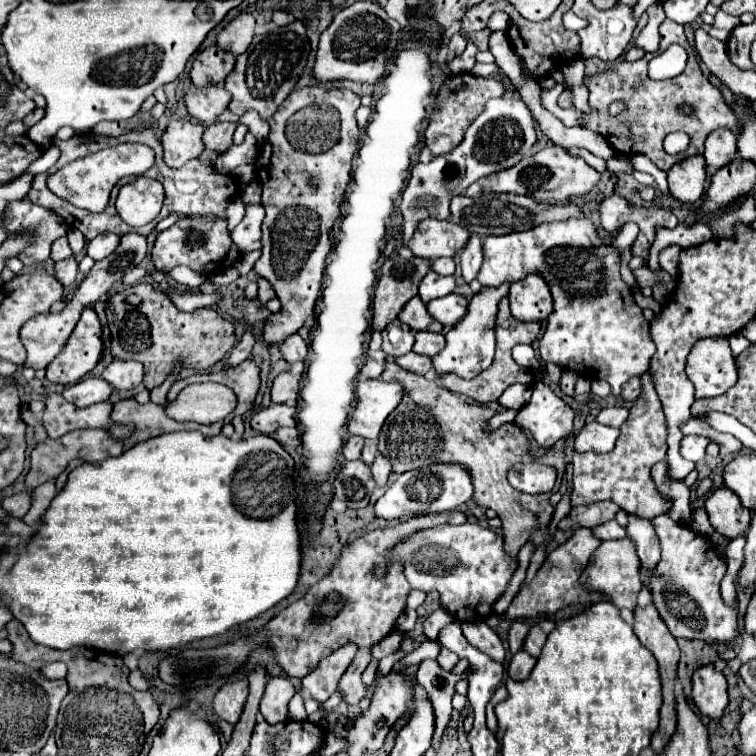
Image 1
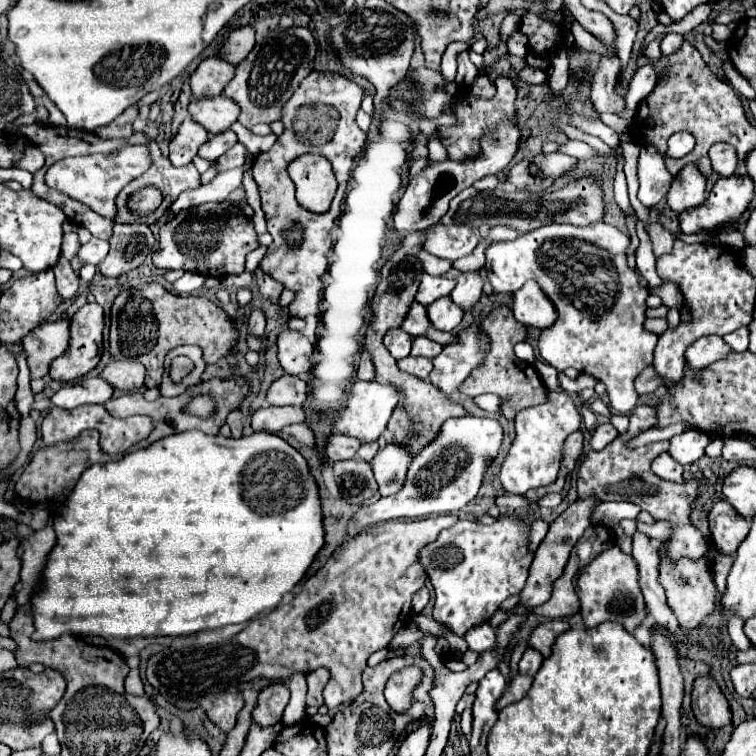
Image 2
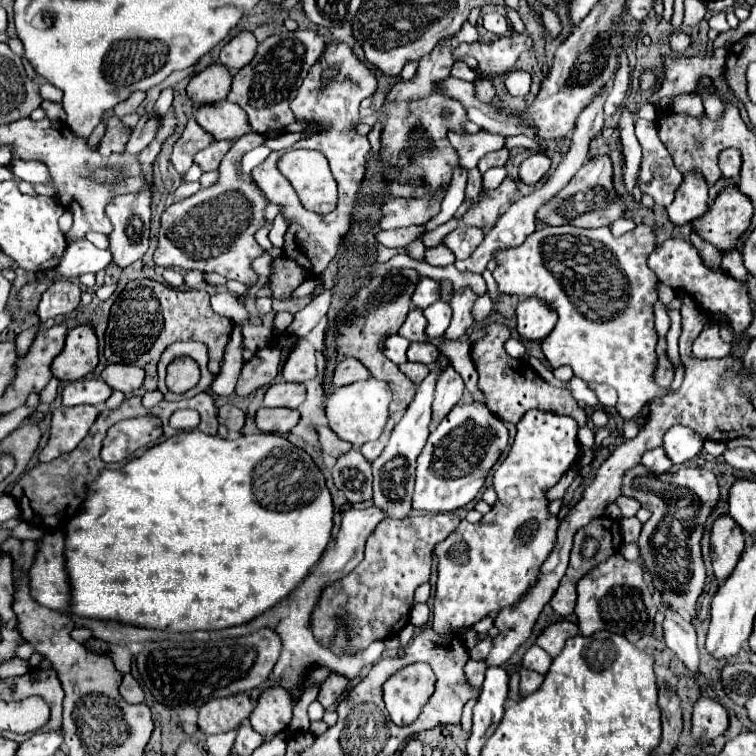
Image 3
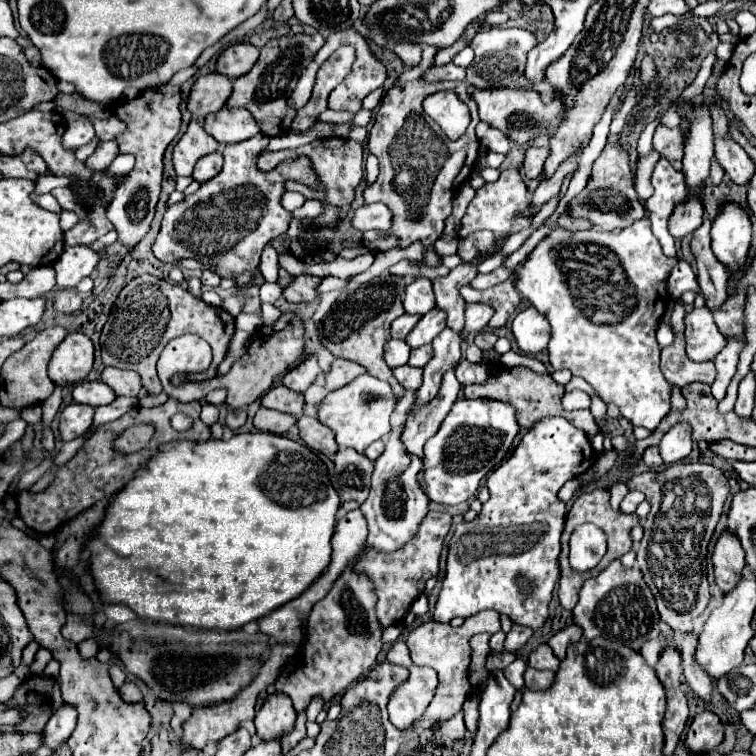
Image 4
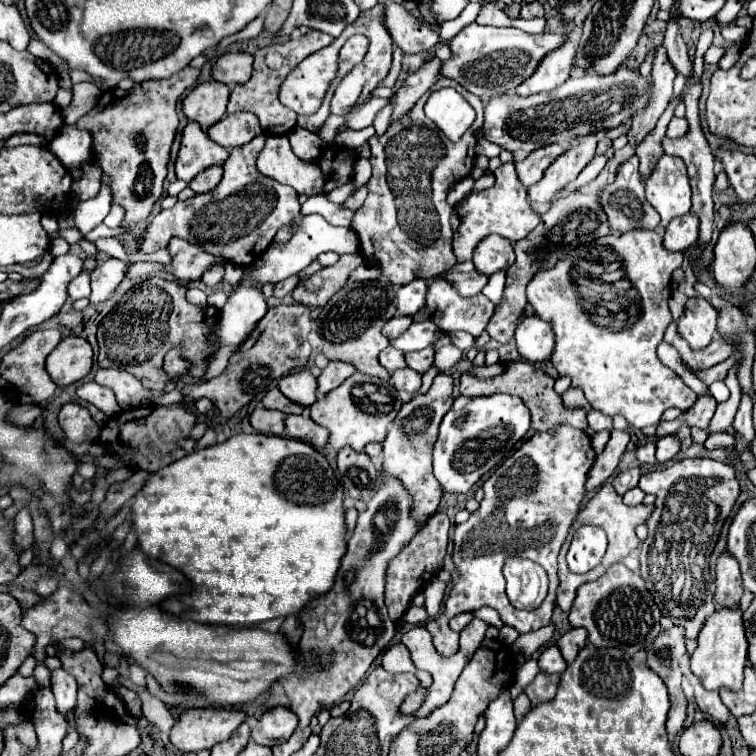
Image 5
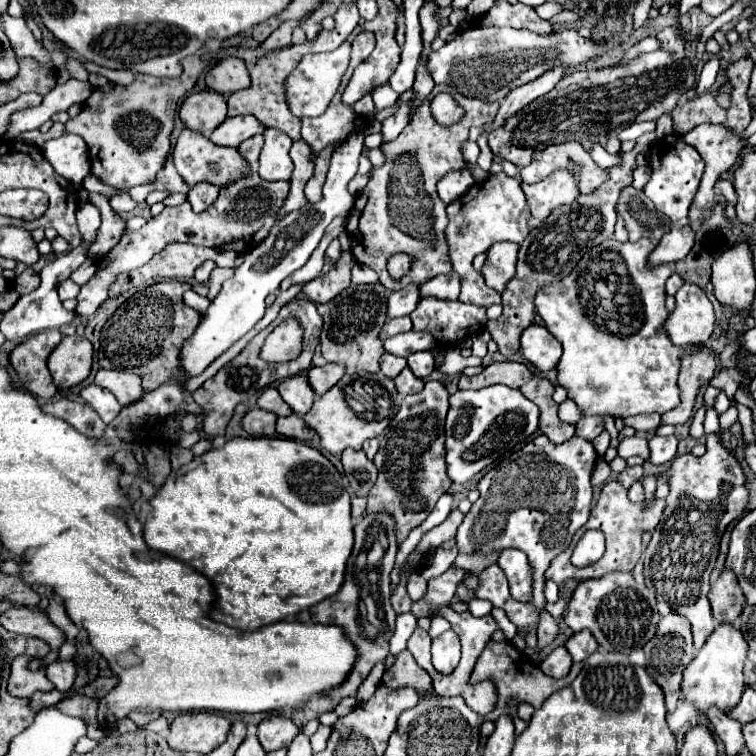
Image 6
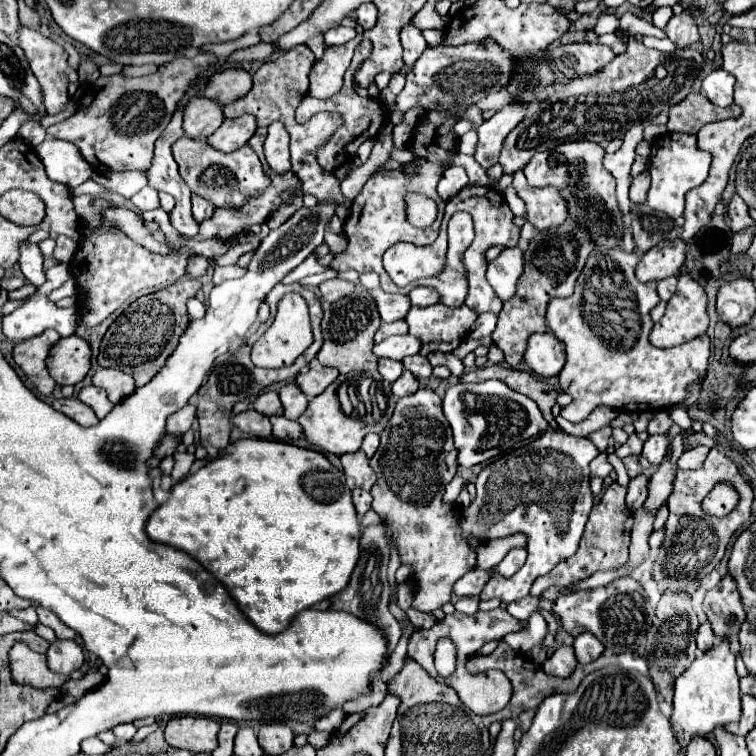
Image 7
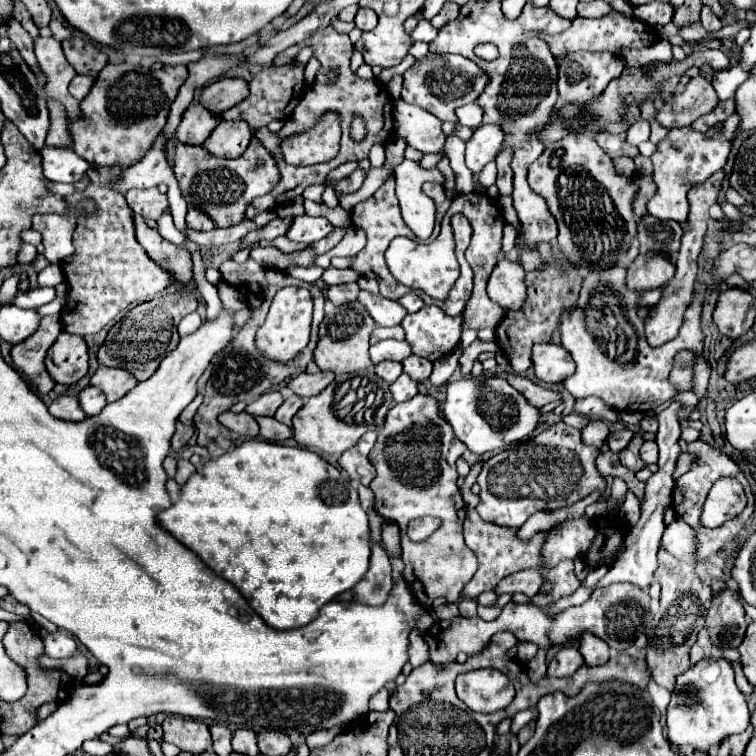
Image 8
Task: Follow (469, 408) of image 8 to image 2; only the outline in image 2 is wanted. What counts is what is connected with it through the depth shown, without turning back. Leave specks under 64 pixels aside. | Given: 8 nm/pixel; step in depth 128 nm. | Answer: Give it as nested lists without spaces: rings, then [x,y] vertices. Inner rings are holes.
[[[464,416],[464,418],[448,418],[436,438],[426,444],[412,460],[412,466],[408,470],[408,478],[404,482],[404,490],[392,498],[380,498],[374,504],[362,506],[348,522],[346,536],[354,538],[364,528],[398,520],[398,518],[422,518],[422,516],[436,516],[436,514],[452,514],[460,508],[464,508],[470,500],[476,498],[484,472],[498,456],[500,444],[502,444],[502,426],[494,418],[476,418],[476,416]]]

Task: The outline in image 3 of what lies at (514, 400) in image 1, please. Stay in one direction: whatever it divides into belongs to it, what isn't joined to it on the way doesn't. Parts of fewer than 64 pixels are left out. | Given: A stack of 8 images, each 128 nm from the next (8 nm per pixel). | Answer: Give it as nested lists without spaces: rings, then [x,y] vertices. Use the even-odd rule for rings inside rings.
[[[412,308],[412,310],[408,312],[406,322],[404,322],[402,328],[398,330],[398,334],[404,336],[404,338],[408,338],[410,342],[426,342],[426,340],[424,340],[424,326],[426,326],[426,318],[424,318],[422,310]],[[436,338],[432,340],[432,344],[438,346],[438,350],[444,350],[444,354],[448,354],[452,368],[462,376],[466,388],[472,392],[472,398],[478,402],[484,402],[484,398],[480,398],[480,390],[476,390],[476,382],[478,382],[478,372],[474,368],[472,356],[470,356],[470,342],[466,338],[462,338],[460,342],[444,342],[444,346],[440,346],[444,338]]]

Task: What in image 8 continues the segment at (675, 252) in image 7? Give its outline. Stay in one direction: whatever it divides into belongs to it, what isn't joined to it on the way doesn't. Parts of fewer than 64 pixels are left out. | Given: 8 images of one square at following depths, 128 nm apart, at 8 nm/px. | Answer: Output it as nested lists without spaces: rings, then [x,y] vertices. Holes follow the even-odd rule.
[[[640,254],[630,266],[626,274],[628,290],[646,292],[654,288],[662,288],[670,282],[676,272],[674,264],[668,258],[656,258],[656,254]]]

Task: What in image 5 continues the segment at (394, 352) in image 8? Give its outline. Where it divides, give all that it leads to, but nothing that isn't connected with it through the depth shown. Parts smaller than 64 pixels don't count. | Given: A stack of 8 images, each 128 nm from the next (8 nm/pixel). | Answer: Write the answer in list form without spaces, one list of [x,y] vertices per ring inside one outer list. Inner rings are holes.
[[[414,322],[402,336],[390,340],[390,344],[398,350],[412,352],[412,350],[422,350],[426,346],[436,344],[436,340],[440,338],[440,330],[436,330],[434,322]]]

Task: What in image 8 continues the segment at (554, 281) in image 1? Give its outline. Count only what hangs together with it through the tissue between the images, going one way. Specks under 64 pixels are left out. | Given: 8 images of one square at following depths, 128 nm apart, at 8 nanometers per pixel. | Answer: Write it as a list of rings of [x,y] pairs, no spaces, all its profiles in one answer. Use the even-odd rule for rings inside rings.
[[[616,266],[604,270],[604,274],[588,274],[582,284],[580,300],[576,308],[568,310],[560,318],[562,346],[576,362],[576,372],[564,380],[564,388],[574,398],[598,396],[616,410],[634,408],[640,412],[652,410],[672,398],[672,386],[668,374],[672,370],[672,358],[676,350],[689,349],[696,354],[694,360],[694,386],[692,391],[702,398],[708,389],[710,366],[702,358],[704,334],[701,329],[702,301],[707,291],[705,283],[698,284],[694,299],[685,312],[679,334],[663,346],[652,348],[644,338],[644,322],[638,318],[636,300],[640,294],[632,294],[624,286],[626,268]],[[414,292],[404,294],[404,296],[398,300],[398,304],[400,304],[400,306],[404,306],[408,312],[418,312],[418,310],[424,306],[422,298],[420,298],[420,296],[416,296]],[[646,404],[646,406],[642,406]]]

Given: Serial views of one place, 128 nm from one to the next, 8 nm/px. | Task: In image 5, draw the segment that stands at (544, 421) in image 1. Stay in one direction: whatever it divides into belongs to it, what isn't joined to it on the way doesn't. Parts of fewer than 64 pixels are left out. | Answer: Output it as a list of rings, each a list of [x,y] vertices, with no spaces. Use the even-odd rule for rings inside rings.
[[[560,426],[554,434],[534,434],[482,484],[484,500],[480,502],[480,508],[472,512],[464,524],[458,524],[454,534],[454,562],[460,580],[452,586],[442,614],[424,624],[432,634],[438,654],[452,656],[459,648],[459,633],[448,628],[448,620],[460,612],[474,612],[480,606],[492,606],[498,610],[502,622],[516,628],[520,634],[534,632],[550,622],[558,586],[556,558],[578,516],[586,494],[586,474],[594,460],[596,454],[590,446],[590,438],[582,430]],[[506,490],[514,490],[514,494]],[[508,554],[538,562],[548,574],[548,596],[532,612],[516,610],[508,602],[502,574]]]

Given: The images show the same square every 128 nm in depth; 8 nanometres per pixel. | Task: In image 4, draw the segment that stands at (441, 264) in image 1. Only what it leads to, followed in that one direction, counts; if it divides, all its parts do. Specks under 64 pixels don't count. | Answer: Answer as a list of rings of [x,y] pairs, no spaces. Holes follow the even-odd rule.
[[[444,234],[436,244],[436,252],[442,254],[442,256],[448,256],[448,254],[456,254],[456,246],[458,246],[458,238],[456,234]]]

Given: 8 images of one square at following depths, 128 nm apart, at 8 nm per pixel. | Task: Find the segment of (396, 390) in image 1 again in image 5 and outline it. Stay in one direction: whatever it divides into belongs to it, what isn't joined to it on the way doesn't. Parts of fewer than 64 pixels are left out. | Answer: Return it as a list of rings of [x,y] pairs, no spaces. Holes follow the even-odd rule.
[[[354,372],[338,388],[334,388],[332,392],[328,392],[326,396],[322,396],[320,400],[316,400],[310,406],[310,418],[316,424],[328,428],[328,432],[330,432],[328,444],[336,452],[340,448],[344,448],[346,444],[352,446],[356,452],[362,452],[366,444],[382,442],[386,438],[388,426],[396,418],[400,406],[402,406],[402,402],[396,396],[394,386],[390,386],[384,380],[378,380],[378,378],[366,376],[366,374]]]

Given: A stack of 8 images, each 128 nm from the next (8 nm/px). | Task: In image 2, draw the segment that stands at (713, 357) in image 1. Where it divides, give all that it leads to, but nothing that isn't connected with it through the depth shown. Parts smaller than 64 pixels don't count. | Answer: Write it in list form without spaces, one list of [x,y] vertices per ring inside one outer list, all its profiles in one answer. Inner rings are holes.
[[[704,336],[698,338],[692,346],[688,346],[686,358],[692,368],[704,368],[726,358],[730,352],[732,348],[720,336]]]

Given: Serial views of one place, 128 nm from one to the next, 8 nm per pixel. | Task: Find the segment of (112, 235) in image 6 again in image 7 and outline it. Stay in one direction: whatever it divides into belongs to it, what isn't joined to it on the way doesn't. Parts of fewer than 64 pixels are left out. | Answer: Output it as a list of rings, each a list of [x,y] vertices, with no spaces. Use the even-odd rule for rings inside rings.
[[[110,208],[104,212],[104,230],[108,226],[116,226],[120,228],[124,234],[128,234],[132,240],[136,240],[140,246],[144,246],[146,250],[150,252],[156,252],[156,254],[168,254],[172,252],[174,248],[158,242],[150,232],[148,228],[144,226],[140,214],[128,210],[128,208]]]

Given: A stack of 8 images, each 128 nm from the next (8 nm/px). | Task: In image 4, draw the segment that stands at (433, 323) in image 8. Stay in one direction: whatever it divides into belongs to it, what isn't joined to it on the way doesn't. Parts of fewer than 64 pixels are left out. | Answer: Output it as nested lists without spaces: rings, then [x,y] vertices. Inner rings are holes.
[[[466,262],[458,268],[450,270],[448,276],[432,280],[434,294],[436,294],[436,306],[446,312],[446,326],[460,332],[464,328],[464,308],[466,300],[460,296],[460,286],[470,282],[476,276],[476,266],[480,262]]]

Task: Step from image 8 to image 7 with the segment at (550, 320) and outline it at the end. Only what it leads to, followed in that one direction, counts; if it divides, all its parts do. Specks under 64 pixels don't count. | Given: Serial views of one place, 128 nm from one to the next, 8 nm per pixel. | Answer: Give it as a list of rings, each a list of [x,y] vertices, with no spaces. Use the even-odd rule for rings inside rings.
[[[566,220],[556,230],[544,230],[534,236],[528,250],[524,252],[524,274],[518,282],[518,292],[512,300],[504,302],[504,308],[498,316],[496,330],[492,334],[494,344],[504,352],[506,364],[510,368],[518,368],[524,358],[528,338],[536,332],[546,332],[546,308],[552,298],[566,298],[574,292],[574,284],[586,264],[588,254],[592,252],[592,240],[588,232]]]

